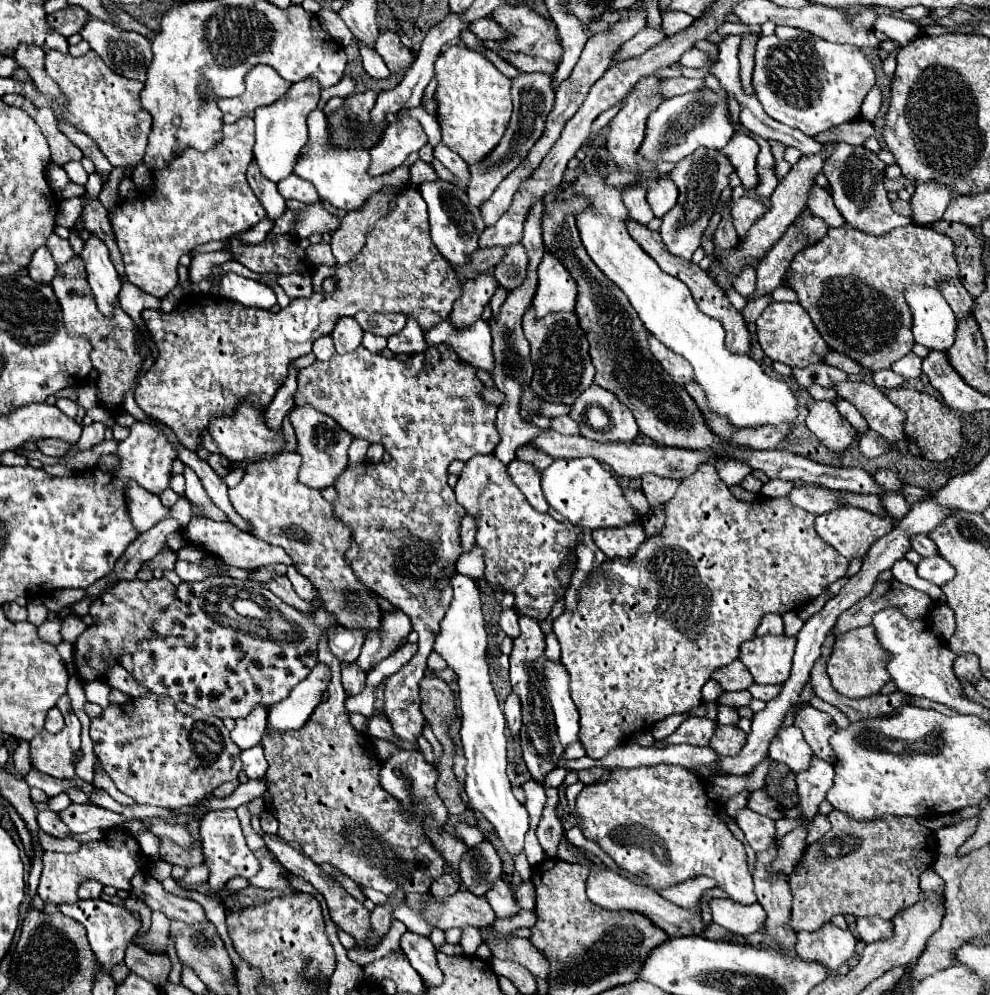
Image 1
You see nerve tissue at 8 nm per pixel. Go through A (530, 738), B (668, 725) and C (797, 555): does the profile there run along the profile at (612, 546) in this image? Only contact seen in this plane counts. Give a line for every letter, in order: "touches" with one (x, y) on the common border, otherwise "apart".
A: apart
B: apart
C: touches (630, 557)

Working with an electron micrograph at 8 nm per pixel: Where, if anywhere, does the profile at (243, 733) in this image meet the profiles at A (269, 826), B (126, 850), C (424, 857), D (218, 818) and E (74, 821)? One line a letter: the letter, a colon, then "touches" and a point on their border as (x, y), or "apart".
A: apart
B: apart
C: touches (262, 735)
D: apart
E: apart

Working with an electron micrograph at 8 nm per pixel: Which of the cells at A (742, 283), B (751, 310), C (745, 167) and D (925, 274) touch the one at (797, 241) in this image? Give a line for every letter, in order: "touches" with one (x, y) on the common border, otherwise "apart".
A: touches (755, 282)
B: touches (761, 295)
C: apart
D: touches (790, 263)

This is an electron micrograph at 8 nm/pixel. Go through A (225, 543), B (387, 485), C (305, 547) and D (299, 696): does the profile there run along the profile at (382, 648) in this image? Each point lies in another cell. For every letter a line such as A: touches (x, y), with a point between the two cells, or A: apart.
A: apart
B: touches (407, 615)
C: touches (378, 623)
D: apart

